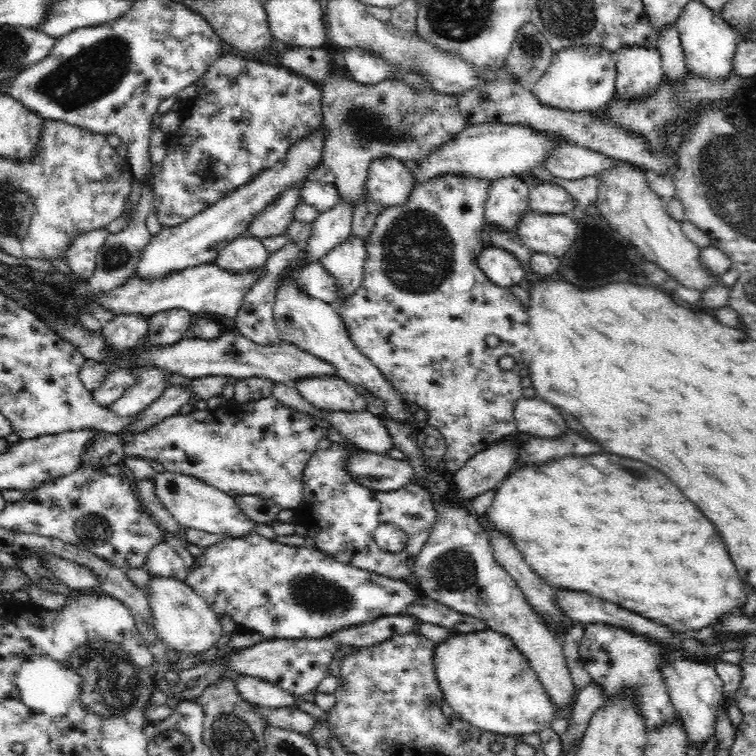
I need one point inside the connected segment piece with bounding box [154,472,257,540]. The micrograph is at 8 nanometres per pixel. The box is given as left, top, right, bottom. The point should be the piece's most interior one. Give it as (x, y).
(195, 505)

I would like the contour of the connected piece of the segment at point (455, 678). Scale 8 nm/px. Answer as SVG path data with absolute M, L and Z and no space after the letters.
M487 628L468 634L448 633L444 640L436 642L436 648L432 652L432 665L444 701L462 719L462 723L472 724L475 728L490 733L520 736L539 733L540 730L549 728L554 720L554 705L550 703L542 683L536 679L536 673L510 638L494 632L494 629Z

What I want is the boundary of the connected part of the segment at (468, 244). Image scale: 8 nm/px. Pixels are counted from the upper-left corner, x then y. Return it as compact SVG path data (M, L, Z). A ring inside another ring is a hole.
M442 175L423 183L418 183L410 194L408 194L408 198L406 198L406 202L404 204L400 204L400 206L388 206L388 208L382 208L380 212L378 212L378 216L376 216L376 220L374 220L374 226L368 234L367 238L364 239L364 249L366 249L366 261L364 263L363 268L363 281L362 284L358 287L358 290L340 307L337 307L339 311L339 315L342 317L344 321L346 330L352 339L352 342L357 346L357 349L361 351L363 355L366 355L366 358L370 359L374 366L380 369L380 373L384 375L384 379L392 385L392 389L396 391L396 393L400 393L400 397L402 397L402 401L409 404L417 404L418 410L422 409L426 412L426 420L428 426L434 428L445 440L447 446L447 454L444 456L443 463L441 467L447 473L447 475L452 475L460 468L463 468L466 465L466 462L473 458L478 452L484 450L486 446L490 446L490 444L496 444L496 442L500 442L502 438L506 436L510 436L510 434L515 434L518 431L517 422L514 416L514 407L515 402L518 402L518 399L522 398L522 386L520 386L520 372L523 368L522 361L520 361L520 352L524 350L524 344L521 343L522 336L520 332L522 332L522 320L524 320L524 309L522 309L523 304L519 302L519 300L514 297L509 290L509 288L504 288L503 286L498 286L494 284L487 276L483 273L483 270L478 268L476 264L476 258L479 254L480 250L484 248L484 244L482 243L482 239L480 238L480 234L482 234L482 230L484 229L484 220L485 220L485 204L486 204L486 196L488 196L488 186L490 181L476 179L474 177L458 177L456 175ZM488 336L497 336L500 339L500 345L496 348L489 348L486 345L486 338ZM502 356L512 356L515 361L515 365L510 370L504 370L498 365L498 360L502 358Z

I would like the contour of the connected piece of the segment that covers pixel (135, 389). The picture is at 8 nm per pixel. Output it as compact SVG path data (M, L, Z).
M156 367L136 369L137 383L128 389L124 396L108 404L106 409L120 417L136 416L146 410L154 400L164 392L166 378L172 376L170 371L160 371Z

